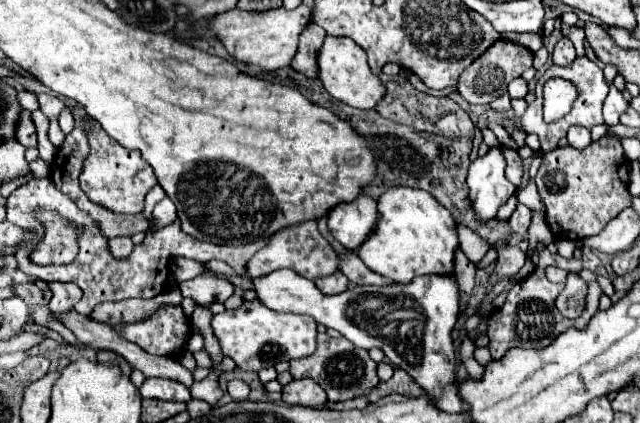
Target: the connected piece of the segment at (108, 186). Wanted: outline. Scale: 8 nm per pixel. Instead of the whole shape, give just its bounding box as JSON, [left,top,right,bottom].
[79,118,157,214]

